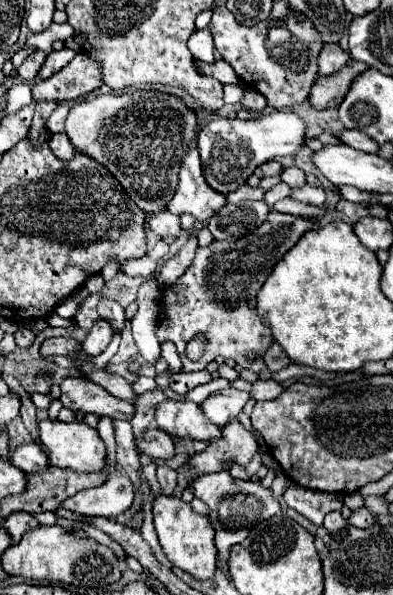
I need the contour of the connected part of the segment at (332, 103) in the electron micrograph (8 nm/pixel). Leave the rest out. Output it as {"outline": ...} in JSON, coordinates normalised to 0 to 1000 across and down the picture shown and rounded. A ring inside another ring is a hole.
{"outline":[[[893,99],[873,116],[863,116],[852,126],[837,129],[807,129],[796,146],[791,146],[791,160],[786,160],[786,173],[802,183],[858,183],[878,163],[878,156],[888,153],[893,136],[929,119],[934,109],[913,106],[903,99]]]}

